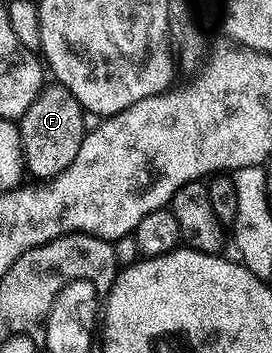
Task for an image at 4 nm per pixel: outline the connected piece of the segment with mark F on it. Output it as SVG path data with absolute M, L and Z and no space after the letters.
M59 85L45 86L40 96L30 105L30 109L26 109L26 113L21 115L18 120L20 140L24 150L24 165L27 174L33 175L33 180L47 181L54 178L58 173L66 170L70 161L74 161L74 157L78 157L78 149L86 134L84 119L86 120L84 106L76 100L74 93L70 93L70 89Z

